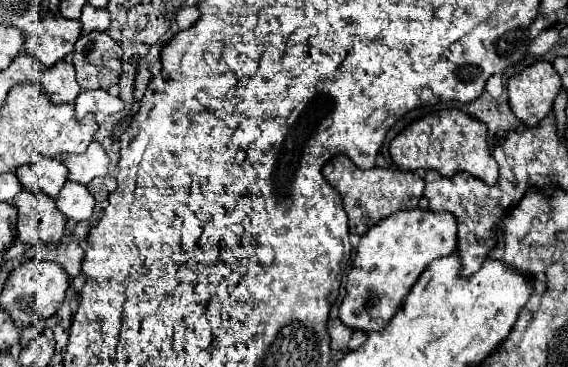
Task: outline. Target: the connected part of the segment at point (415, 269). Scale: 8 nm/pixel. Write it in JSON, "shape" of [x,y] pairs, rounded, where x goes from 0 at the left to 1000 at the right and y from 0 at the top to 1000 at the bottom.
{"shape":[[[708,569],[648,624],[630,662],[627,706],[609,766],[609,809],[599,831],[606,886],[634,902],[665,902],[697,858],[711,809],[736,766],[739,744],[775,700],[803,684],[803,591],[796,580],[761,580],[761,569]]]}

